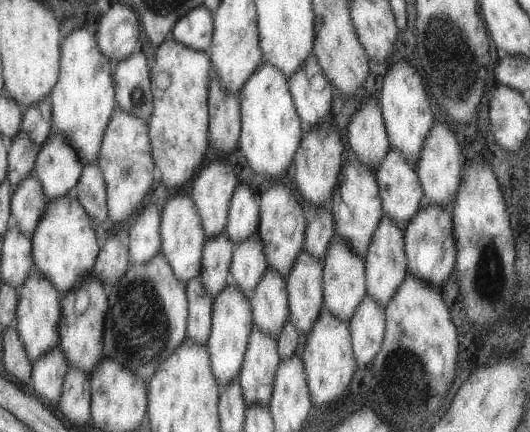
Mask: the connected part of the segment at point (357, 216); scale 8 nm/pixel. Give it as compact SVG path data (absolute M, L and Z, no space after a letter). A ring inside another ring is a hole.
M350 153L346 162L341 165L337 176L339 176L337 180L341 181L333 188L329 202L334 230L341 236L345 246L349 246L353 254L357 254L361 260L364 260L367 246L373 238L373 230L377 228L377 222L381 222L383 216L375 171L357 159L355 154Z

